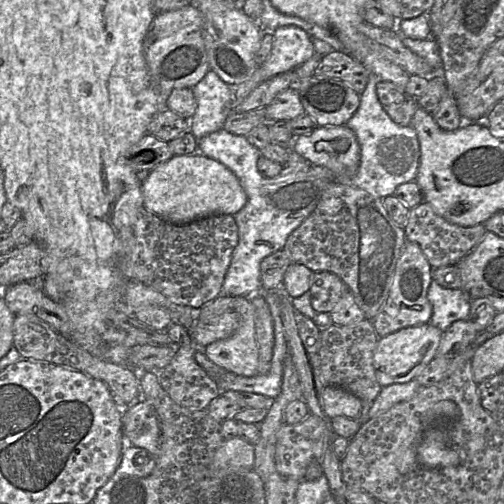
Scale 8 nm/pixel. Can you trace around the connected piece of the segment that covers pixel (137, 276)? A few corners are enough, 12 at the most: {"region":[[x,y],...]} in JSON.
{"region":[[142,207],[115,267],[176,304],[221,294],[234,215]]}

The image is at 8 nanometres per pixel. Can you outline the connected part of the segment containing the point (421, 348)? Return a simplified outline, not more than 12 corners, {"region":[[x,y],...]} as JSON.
{"region":[[430,322],[378,339],[381,387],[415,379],[443,332]]}

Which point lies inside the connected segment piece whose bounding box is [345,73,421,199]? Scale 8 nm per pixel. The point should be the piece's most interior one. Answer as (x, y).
(390, 153)

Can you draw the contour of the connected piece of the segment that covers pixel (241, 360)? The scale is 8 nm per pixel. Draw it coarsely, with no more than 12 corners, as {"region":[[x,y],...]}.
{"region":[[234,296],[238,329],[203,348],[223,369],[258,375],[254,306]]}

